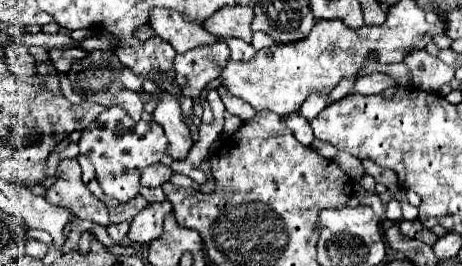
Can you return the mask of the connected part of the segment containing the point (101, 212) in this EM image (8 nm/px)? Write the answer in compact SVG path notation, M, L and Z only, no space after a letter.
M63 159L57 167L57 183L47 191L53 205L69 209L79 219L89 219L99 225L109 225L107 207L81 181L81 165L77 159Z

